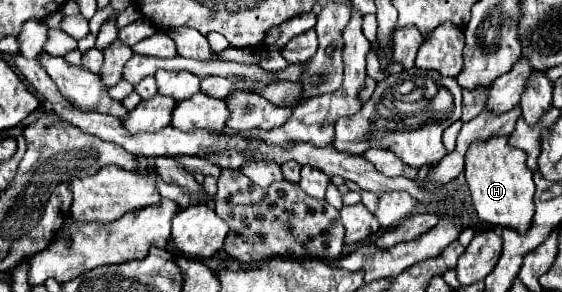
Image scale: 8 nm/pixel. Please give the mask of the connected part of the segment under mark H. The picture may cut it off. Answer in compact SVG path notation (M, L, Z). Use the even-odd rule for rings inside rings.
M492 137L488 141L472 143L466 155L466 183L472 193L472 203L478 217L500 229L514 229L516 233L526 233L532 225L534 215L534 179L532 171L526 167L526 153L508 145L508 137Z

